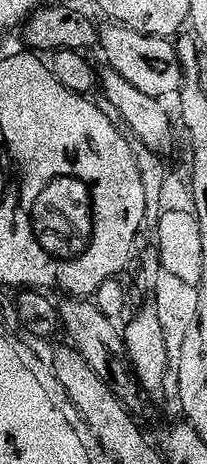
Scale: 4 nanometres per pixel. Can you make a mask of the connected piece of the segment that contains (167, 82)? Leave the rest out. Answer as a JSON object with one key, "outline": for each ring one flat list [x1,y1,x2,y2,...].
{"outline":[[106,22,99,31,99,51,105,54,107,67,119,73,139,89,160,100,163,95,176,96,182,87,182,69,177,48,170,40,143,35,121,23]]}

